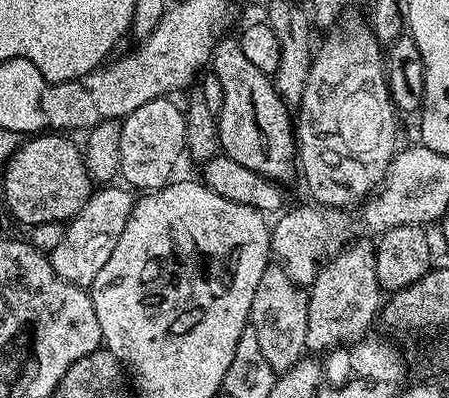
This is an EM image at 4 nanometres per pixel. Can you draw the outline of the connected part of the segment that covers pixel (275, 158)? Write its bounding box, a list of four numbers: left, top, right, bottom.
[212,37,296,181]

